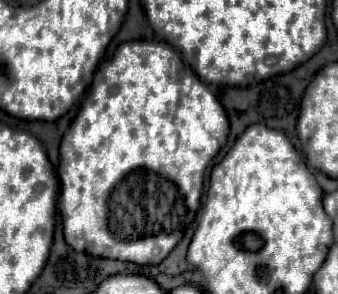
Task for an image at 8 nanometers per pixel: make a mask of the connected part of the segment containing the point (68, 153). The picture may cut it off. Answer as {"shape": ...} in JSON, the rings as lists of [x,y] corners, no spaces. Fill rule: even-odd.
{"shape":[[[135,40],[135,42],[121,44],[117,48],[115,56],[104,62],[103,66],[97,70],[97,74],[93,78],[89,98],[83,100],[83,106],[81,106],[77,118],[71,122],[69,130],[65,132],[65,136],[61,140],[61,164],[59,164],[61,198],[59,198],[59,212],[61,212],[61,218],[63,218],[65,242],[73,250],[87,252],[91,256],[127,260],[127,262],[135,262],[135,264],[141,264],[141,266],[157,266],[179,244],[179,240],[183,238],[183,232],[193,222],[193,218],[197,214],[197,208],[201,204],[205,170],[207,170],[209,162],[213,160],[213,156],[227,142],[227,136],[229,136],[229,120],[227,120],[227,114],[225,114],[221,102],[215,98],[215,94],[209,90],[209,86],[205,82],[201,82],[197,78],[197,74],[193,74],[193,70],[189,66],[183,64],[181,56],[167,42]]]}

